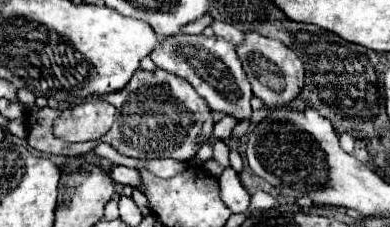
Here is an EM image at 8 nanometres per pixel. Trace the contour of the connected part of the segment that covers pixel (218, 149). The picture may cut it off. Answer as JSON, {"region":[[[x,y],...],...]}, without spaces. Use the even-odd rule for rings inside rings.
{"region":[[[213,139],[213,159],[219,163],[219,165],[223,165],[223,167],[231,167],[229,163],[229,147],[221,141],[221,139]]]}

